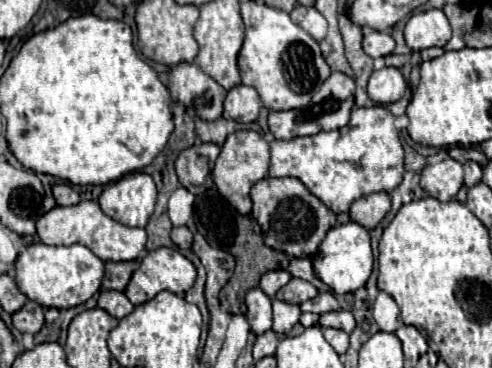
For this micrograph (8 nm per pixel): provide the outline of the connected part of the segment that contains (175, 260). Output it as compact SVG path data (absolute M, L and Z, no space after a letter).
M158 247L158 249L150 251L146 255L146 259L140 261L140 267L134 271L134 275L132 275L124 293L134 305L142 305L142 303L150 301L160 291L170 291L170 293L176 293L176 295L184 295L194 285L194 279L196 279L194 265L178 249Z

